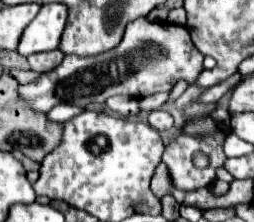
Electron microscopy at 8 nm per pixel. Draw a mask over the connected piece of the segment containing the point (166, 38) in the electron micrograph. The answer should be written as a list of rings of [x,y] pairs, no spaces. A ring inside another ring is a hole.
[[[138,18],[128,24],[122,42],[114,50],[94,58],[66,56],[54,70],[40,74],[30,84],[18,86],[18,94],[36,112],[48,112],[56,104],[76,104],[82,108],[88,106],[88,102],[102,104],[114,94],[144,98],[156,92],[172,90],[180,78],[192,84],[202,72],[202,60],[204,56],[192,44],[186,26],[170,22],[150,24],[146,18]]]

